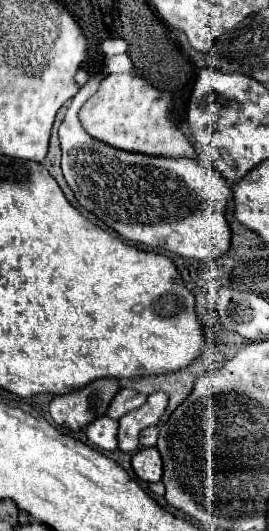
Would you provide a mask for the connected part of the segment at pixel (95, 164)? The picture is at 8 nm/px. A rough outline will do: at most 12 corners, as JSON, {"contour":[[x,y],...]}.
{"contour":[[58,131],[78,203],[128,241],[222,257],[232,189],[194,159]]}

